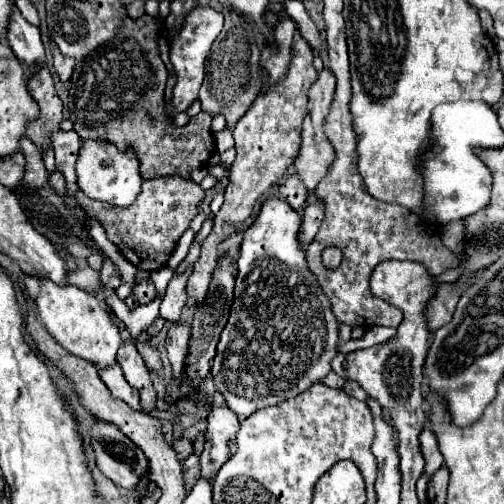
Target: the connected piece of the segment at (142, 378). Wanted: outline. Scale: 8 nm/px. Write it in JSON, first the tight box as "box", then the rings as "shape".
{"box":[115,320,155,410],"shape":[[[115,320],[115,324],[121,326],[121,336],[123,336],[121,338],[121,348],[117,352],[117,362],[119,362],[121,370],[123,370],[125,380],[141,392],[143,408],[151,410],[151,408],[155,408],[155,388],[153,388],[153,384],[149,380],[145,360],[139,356],[139,350],[131,344],[131,336],[129,336],[127,328],[119,320]]]}

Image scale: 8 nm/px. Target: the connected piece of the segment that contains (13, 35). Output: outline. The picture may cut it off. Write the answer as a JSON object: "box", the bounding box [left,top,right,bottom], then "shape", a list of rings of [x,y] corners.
{"box":[7,4,45,66],"shape":[[[13,4],[13,16],[9,16],[9,36],[7,36],[7,42],[9,42],[11,50],[15,52],[15,56],[25,66],[31,66],[33,62],[37,62],[37,64],[45,62],[45,48],[41,44],[39,28],[31,26],[21,16],[21,12],[17,10],[15,4]]]}

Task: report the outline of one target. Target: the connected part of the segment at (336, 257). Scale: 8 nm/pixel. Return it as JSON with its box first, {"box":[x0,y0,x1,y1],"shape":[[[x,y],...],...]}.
{"box":[323,246,341,268],"shape":[[[335,246],[327,248],[327,250],[323,252],[323,264],[325,264],[327,268],[337,268],[337,266],[341,264],[341,252],[339,252]]]}

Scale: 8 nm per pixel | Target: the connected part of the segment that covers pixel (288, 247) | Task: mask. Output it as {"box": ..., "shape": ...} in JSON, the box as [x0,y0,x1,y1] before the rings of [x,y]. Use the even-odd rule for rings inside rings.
{"box":[213,196,337,416],"shape":[[[271,196],[263,200],[255,222],[243,232],[239,250],[239,274],[235,282],[235,300],[229,322],[221,332],[217,356],[213,358],[213,380],[225,402],[237,416],[251,416],[255,410],[289,400],[311,384],[319,382],[331,372],[331,358],[337,354],[337,328],[329,300],[319,288],[315,274],[307,268],[305,250],[299,244],[301,216],[285,204],[285,200]]]}

